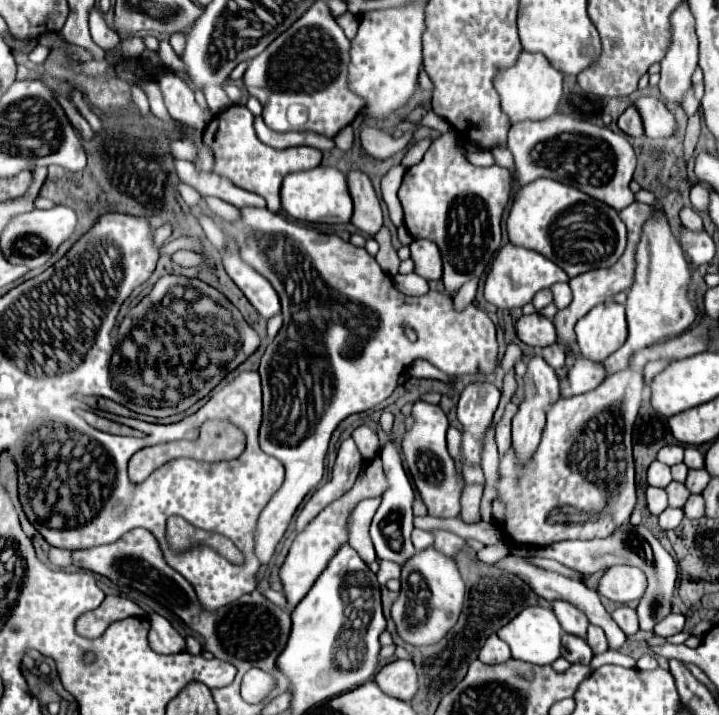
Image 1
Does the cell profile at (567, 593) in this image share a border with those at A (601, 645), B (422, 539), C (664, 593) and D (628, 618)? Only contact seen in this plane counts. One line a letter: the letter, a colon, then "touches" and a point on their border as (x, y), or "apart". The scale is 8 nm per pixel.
A: touches (604, 633)
B: apart
C: touches (518, 555)
D: touches (619, 626)

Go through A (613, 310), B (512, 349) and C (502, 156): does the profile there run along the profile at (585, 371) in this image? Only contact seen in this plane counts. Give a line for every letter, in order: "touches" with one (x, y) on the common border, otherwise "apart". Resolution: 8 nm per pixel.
A: touches (591, 359)
B: apart
C: apart

